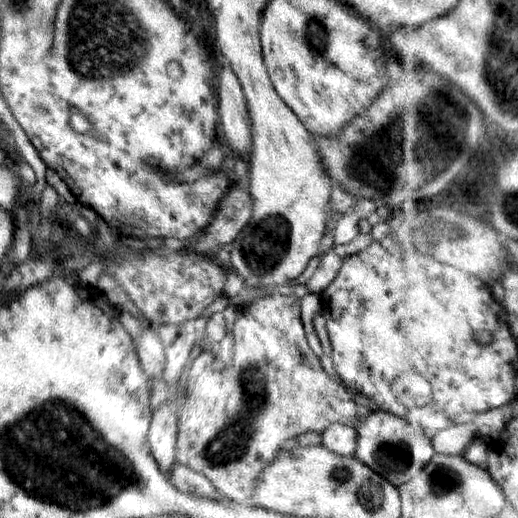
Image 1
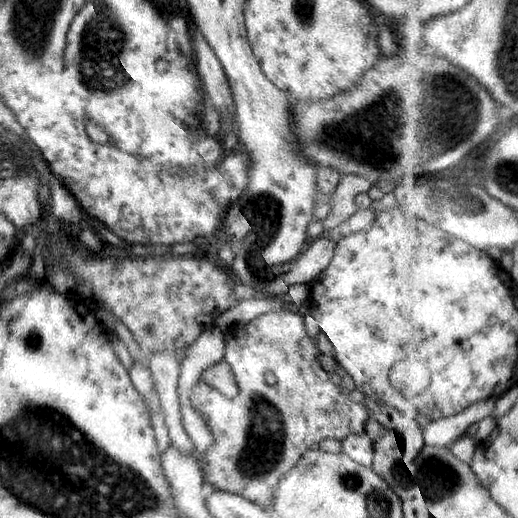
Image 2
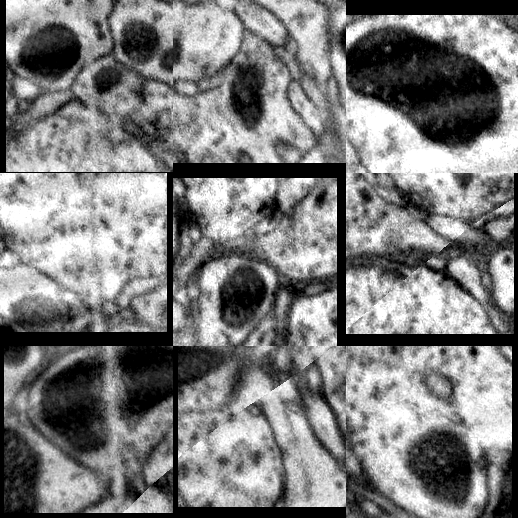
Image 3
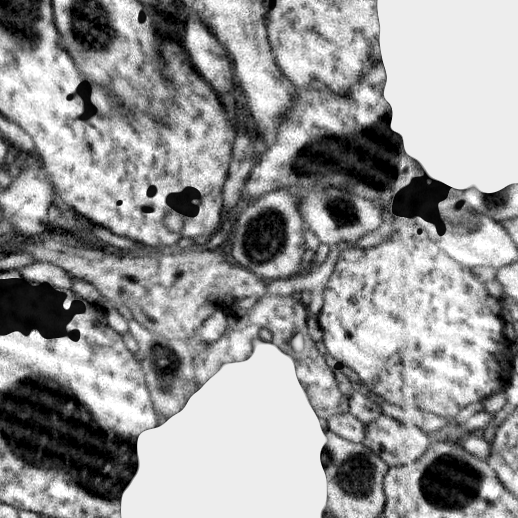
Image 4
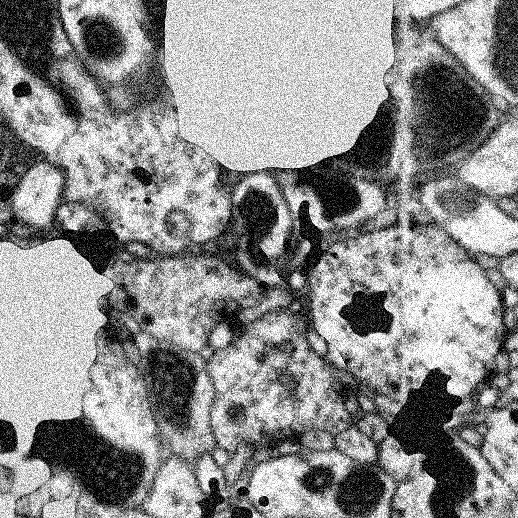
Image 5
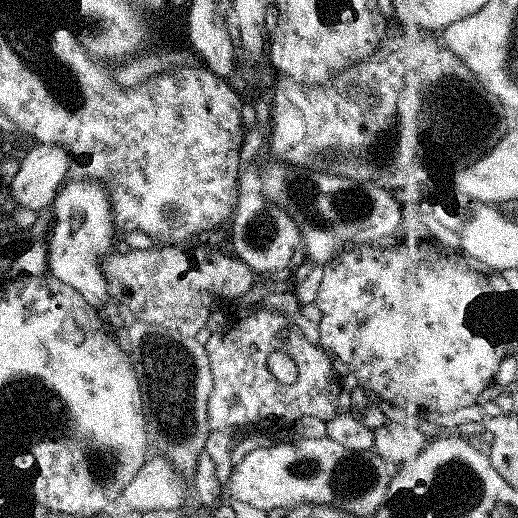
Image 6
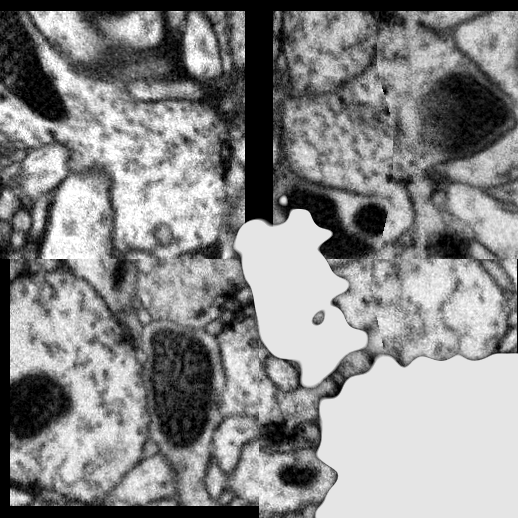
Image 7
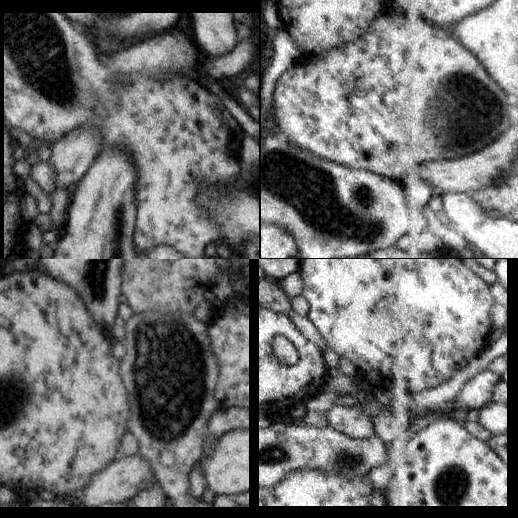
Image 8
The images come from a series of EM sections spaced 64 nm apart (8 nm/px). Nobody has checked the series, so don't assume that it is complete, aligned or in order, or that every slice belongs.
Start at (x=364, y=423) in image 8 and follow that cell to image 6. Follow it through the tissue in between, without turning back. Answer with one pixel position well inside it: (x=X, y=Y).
(x=346, y=430)

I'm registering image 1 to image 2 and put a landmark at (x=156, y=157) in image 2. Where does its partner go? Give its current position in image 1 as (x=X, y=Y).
(x=147, y=147)

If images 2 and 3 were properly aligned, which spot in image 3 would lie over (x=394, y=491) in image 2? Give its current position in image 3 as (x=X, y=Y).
(x=119, y=56)

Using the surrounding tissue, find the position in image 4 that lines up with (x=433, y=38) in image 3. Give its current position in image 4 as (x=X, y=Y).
(x=63, y=487)

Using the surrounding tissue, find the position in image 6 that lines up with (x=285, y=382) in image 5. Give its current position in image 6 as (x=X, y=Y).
(x=278, y=371)

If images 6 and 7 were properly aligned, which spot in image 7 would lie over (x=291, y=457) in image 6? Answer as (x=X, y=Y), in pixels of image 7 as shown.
(x=294, y=465)

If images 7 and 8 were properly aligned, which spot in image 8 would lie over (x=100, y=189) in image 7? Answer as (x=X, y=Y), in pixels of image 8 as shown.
(x=116, y=189)

